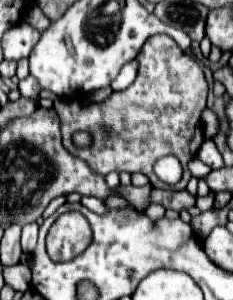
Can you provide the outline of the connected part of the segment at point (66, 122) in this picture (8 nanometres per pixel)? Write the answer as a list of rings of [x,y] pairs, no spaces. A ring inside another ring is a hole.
[[[153,36],[147,40],[143,50],[137,56],[139,74],[137,80],[123,92],[113,92],[107,100],[99,104],[79,106],[77,100],[57,98],[55,112],[61,120],[61,136],[63,146],[73,156],[85,160],[89,168],[101,176],[109,172],[141,172],[149,176],[155,188],[163,188],[163,184],[155,172],[153,164],[161,156],[177,156],[183,166],[183,178],[173,186],[175,190],[183,190],[191,178],[187,170],[187,162],[197,154],[203,136],[201,112],[207,102],[207,80],[199,62],[189,54],[179,50],[179,46],[169,36]],[[77,130],[87,130],[93,134],[91,148],[75,148],[71,136]]]

